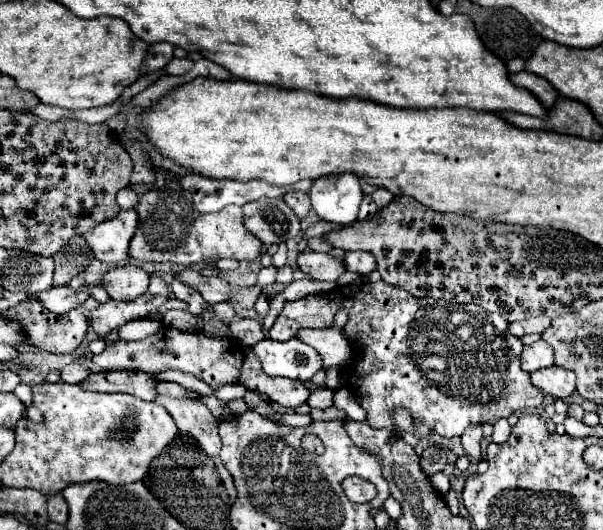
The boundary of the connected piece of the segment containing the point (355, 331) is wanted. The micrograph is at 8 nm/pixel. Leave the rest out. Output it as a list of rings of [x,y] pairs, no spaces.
[[[358,281],[358,283],[352,283],[352,285],[338,285],[330,293],[316,293],[316,295],[306,295],[306,297],[302,297],[298,301],[286,301],[282,313],[278,315],[278,319],[274,321],[274,325],[270,329],[270,339],[276,339],[276,341],[292,339],[298,333],[298,329],[302,329],[302,327],[310,327],[310,329],[332,327],[334,325],[334,315],[340,309],[344,309],[348,313],[348,321],[346,321],[342,331],[348,337],[348,341],[352,343],[352,347],[354,347],[352,361],[342,367],[344,369],[344,373],[342,373],[344,385],[356,395],[356,399],[362,405],[362,409],[368,413],[368,425],[372,425],[374,429],[396,429],[394,423],[390,421],[390,413],[392,413],[392,409],[402,407],[402,409],[408,409],[414,419],[420,419],[424,425],[428,425],[434,433],[438,433],[442,437],[460,437],[464,433],[464,429],[468,425],[472,425],[472,423],[480,423],[480,425],[482,423],[496,423],[498,419],[510,417],[514,411],[520,411],[524,407],[538,407],[538,405],[542,405],[544,393],[540,389],[536,389],[530,383],[530,375],[520,369],[520,353],[522,353],[524,345],[522,345],[522,341],[518,337],[508,333],[508,323],[498,313],[488,313],[488,311],[478,309],[474,305],[448,305],[446,301],[442,303],[442,301],[432,301],[432,299],[416,299],[416,297],[408,295],[404,289],[390,287],[384,281],[378,281],[378,283]]]

